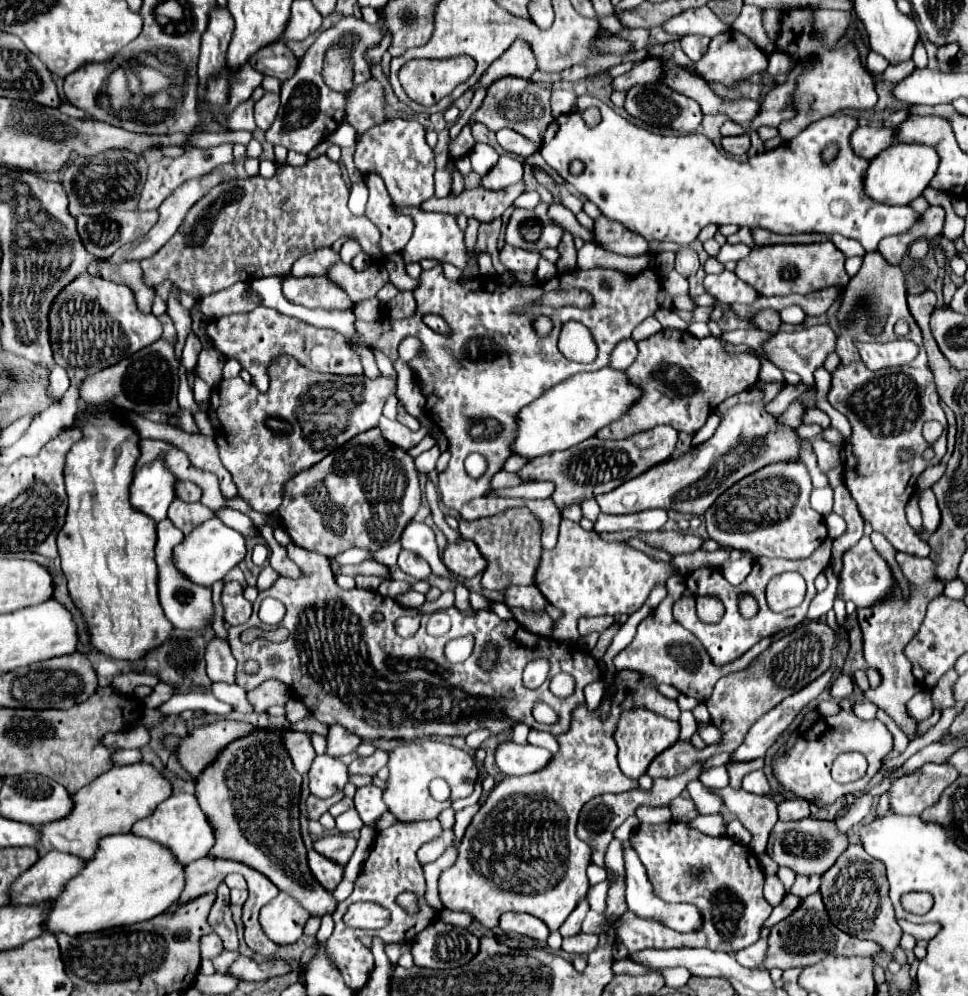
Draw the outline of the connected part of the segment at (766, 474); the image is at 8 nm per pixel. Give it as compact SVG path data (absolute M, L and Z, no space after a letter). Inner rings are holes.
M799 458L793 462L767 464L733 484L709 506L705 512L707 534L721 546L749 550L753 556L807 558L827 538L823 516L809 504L811 488L809 470Z

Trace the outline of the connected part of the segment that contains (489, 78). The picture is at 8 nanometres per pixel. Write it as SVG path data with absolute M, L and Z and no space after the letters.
M517 40L513 42L513 46L509 50L505 50L505 54L501 58L497 58L489 70L469 88L471 92L477 90L487 90L491 86L493 80L501 78L501 76L517 76L517 78L525 78L531 80L531 74L535 72L535 58L533 52L529 48L527 42Z

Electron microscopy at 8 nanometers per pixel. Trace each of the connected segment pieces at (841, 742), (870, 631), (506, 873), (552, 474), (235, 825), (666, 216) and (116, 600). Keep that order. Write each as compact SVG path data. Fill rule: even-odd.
M841 700L839 706L841 710L835 716L821 716L811 728L797 736L793 746L781 746L771 760L777 782L787 792L811 802L817 808L825 808L849 792L863 792L869 786L869 780L879 772L883 758L893 750L893 736L883 722L879 722L877 718L859 718L853 712L855 702L851 700ZM843 752L861 752L869 760L869 774L853 784L837 784L831 778L831 764Z
M897 552L897 562L903 570L903 576L913 584L911 600L905 602L901 598L901 592L895 590L895 594L887 602L877 604L869 610L857 610L857 616L859 616L859 624L863 630L863 638L865 638L865 660L867 664L871 664L871 668L875 668L881 674L881 684L877 688L867 690L867 698L879 708L883 708L897 722L897 726L909 736L909 740L913 740L915 722L905 714L905 704L909 702L913 694L921 690L921 686L913 678L909 660L905 658L905 642L909 642L909 638L913 638L913 634L917 634L917 630L921 628L927 604L931 602L931 598L943 592L943 584L935 580L933 576L935 568L929 558L919 558L919 556Z
M619 670L617 676L621 680L615 684L613 694L607 698L611 704L607 720L601 720L601 708L597 708L595 712L589 712L585 702L579 704L573 710L569 730L565 734L555 736L559 750L553 754L545 770L537 770L537 774L525 774L525 776L505 776L491 790L487 802L479 808L479 812L473 816L473 822L465 830L455 864L443 870L439 876L441 900L447 910L467 912L475 920L479 920L485 928L497 928L499 916L507 910L529 912L541 918L549 926L549 930L555 932L561 928L567 916L575 910L577 902L585 898L589 890L585 870L591 864L591 846L587 842L581 842L575 834L579 812L583 804L595 798L597 794L607 794L607 792L619 794L637 786L637 782L629 780L619 770L619 764L617 764L617 742L613 738L613 730L617 730L619 714L623 714L623 710L647 708L673 722L679 720L677 702L665 698L655 688L653 678L645 678L645 674L637 674L635 670Z
M655 426L651 430L633 434L631 438L623 440L599 440L597 436L587 438L585 442L579 442L577 446L545 456L537 456L529 460L517 476L523 480L549 480L555 484L555 492L551 500L555 502L557 510L563 512L571 504L581 504L589 498L595 498L599 494L605 494L609 490L615 490L623 482L643 474L651 466L665 462L673 456L677 442L677 430L671 426Z
M257 730L233 742L197 778L197 802L215 830L211 858L245 862L265 874L279 890L297 898L313 916L333 914L335 900L321 888L307 866L307 850L299 834L299 792L301 774L295 772L279 732Z
M581 96L577 102L579 110L597 106L601 112L601 122L597 126L587 126L581 118L581 112L563 114L549 124L539 152L545 162L579 194L591 200L603 212L603 216L621 222L625 228L643 236L647 242L675 242L679 246L689 246L709 224L735 224L747 228L765 228L773 230L775 234L843 234L861 242L861 246L871 252L877 250L881 238L905 232L919 218L919 214L913 212L909 206L879 204L863 194L863 174L869 166L869 160L859 158L849 146L849 134L857 128L857 120L851 116L833 114L821 118L809 124L791 142L739 162L723 156L717 146L703 134L661 136L660 133L627 122L623 116L615 114L605 102L597 98ZM829 144L835 144L839 152L833 160L825 162L821 158L821 152ZM573 158L581 158L585 162L585 170L581 176L571 176L567 170Z
M93 412L83 422L83 440L75 442L67 454L65 486L69 508L65 524L57 536L61 570L67 578L67 588L73 604L81 612L93 648L127 662L139 662L149 650L161 646L169 638L173 624L165 618L159 604L159 572L155 562L155 522L137 512L129 504L129 482L133 480L133 466L139 458L139 436L121 420L109 418L107 412Z

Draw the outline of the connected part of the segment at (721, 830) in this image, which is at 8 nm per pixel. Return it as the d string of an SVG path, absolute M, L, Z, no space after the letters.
M720 813L697 816L697 818L689 822L689 826L711 837L721 837L727 833L727 825L723 821L723 817Z

